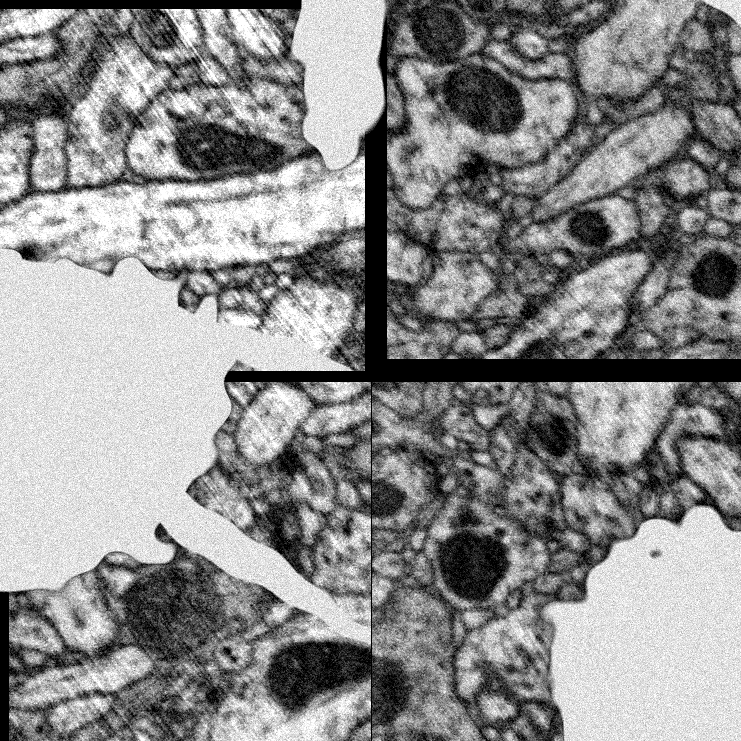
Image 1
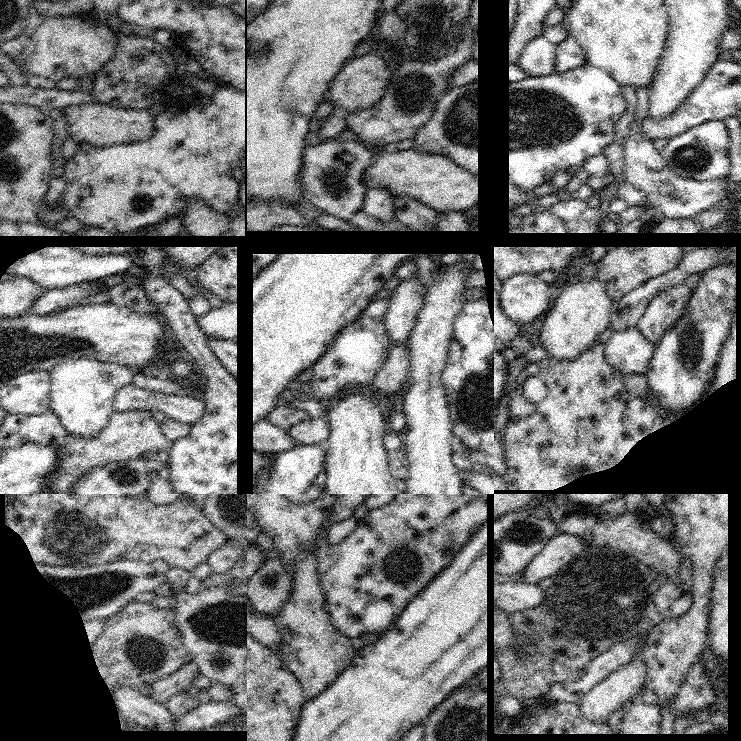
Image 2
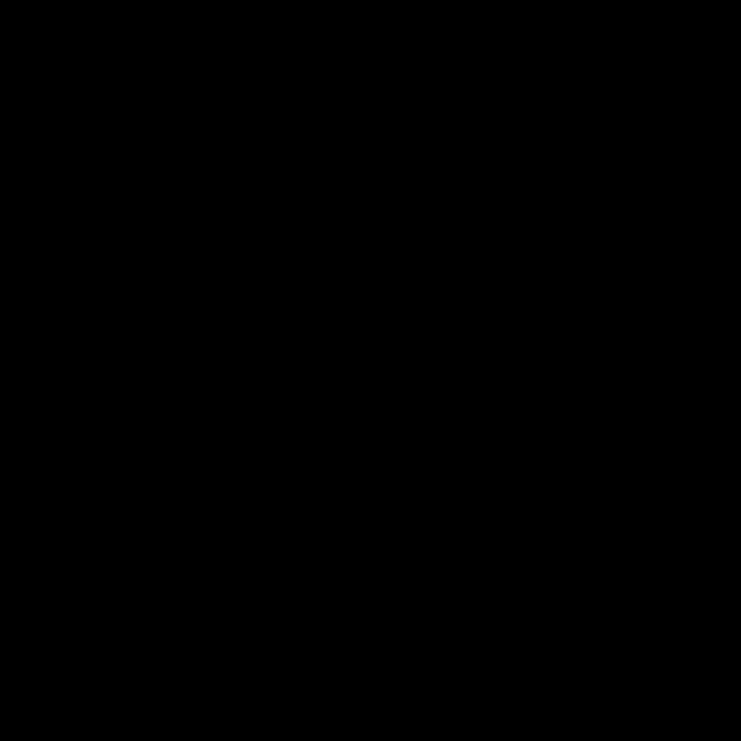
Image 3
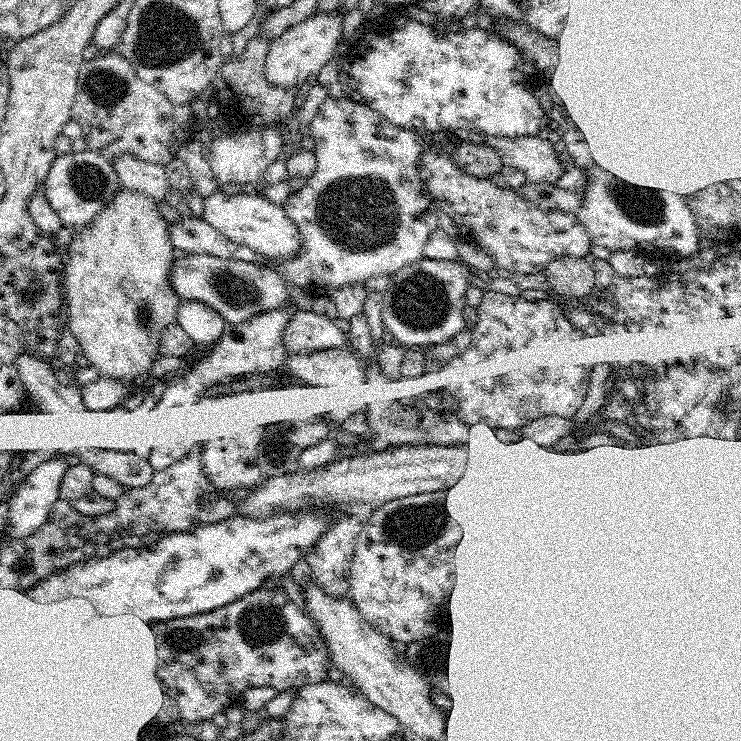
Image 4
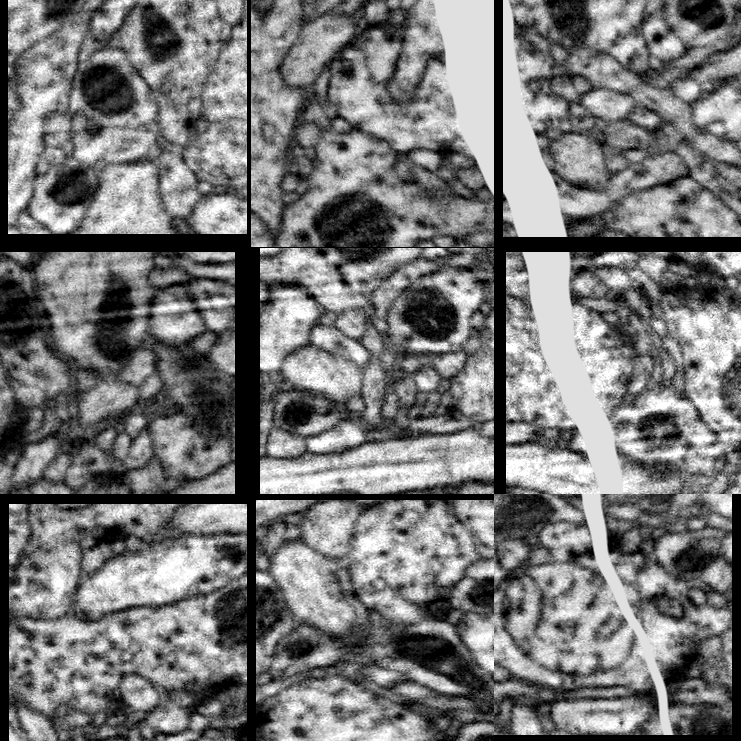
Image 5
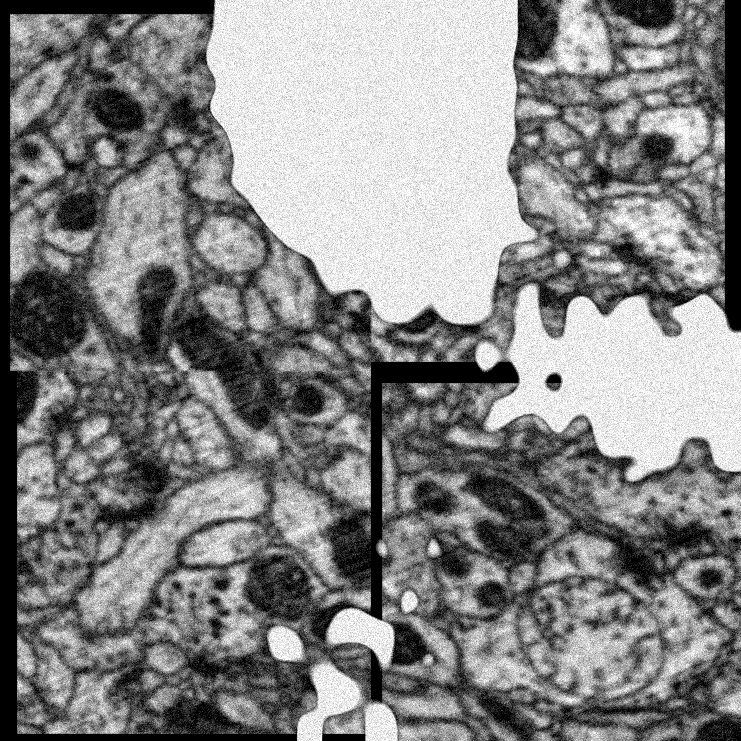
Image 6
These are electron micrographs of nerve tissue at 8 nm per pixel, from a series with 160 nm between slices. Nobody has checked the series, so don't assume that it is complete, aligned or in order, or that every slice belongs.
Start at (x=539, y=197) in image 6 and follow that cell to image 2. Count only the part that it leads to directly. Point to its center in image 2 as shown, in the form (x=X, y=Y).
(x=99, y=124)

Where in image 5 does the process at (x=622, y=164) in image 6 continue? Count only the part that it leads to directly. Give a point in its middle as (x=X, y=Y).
(x=731, y=113)

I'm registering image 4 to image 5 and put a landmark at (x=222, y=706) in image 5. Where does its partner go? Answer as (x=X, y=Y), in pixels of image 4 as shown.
(x=241, y=711)

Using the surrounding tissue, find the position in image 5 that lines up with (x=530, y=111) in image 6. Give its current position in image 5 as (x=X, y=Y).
(x=577, y=102)

